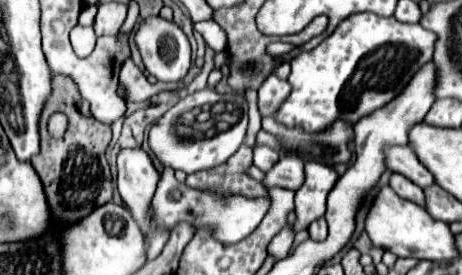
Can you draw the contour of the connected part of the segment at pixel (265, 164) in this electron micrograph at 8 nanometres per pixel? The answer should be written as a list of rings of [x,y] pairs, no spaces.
[[[257,146],[253,152],[255,152],[253,164],[255,164],[261,172],[269,172],[269,170],[273,168],[273,164],[279,160],[277,150],[273,150],[273,148],[269,148],[269,146]]]

